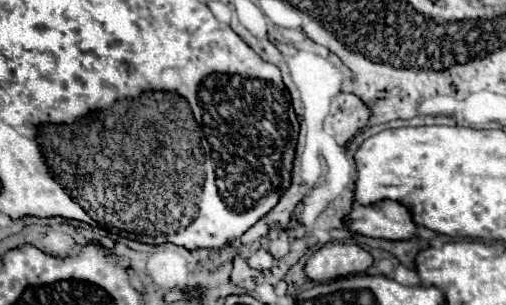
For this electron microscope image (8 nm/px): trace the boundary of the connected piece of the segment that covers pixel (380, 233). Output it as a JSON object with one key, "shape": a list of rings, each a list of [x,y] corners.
{"shape":[[[391,199],[371,205],[355,203],[345,223],[355,233],[387,241],[407,241],[417,235],[417,225],[411,211],[399,201]]]}

